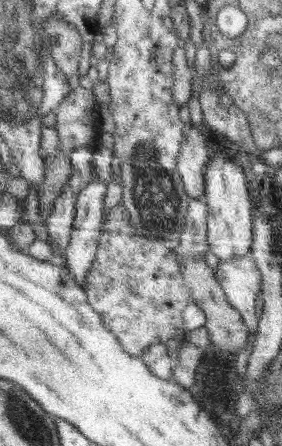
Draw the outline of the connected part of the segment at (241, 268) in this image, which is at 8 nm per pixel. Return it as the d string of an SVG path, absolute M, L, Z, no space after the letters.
M250 255L231 257L218 262L214 278L227 297L227 302L239 312L248 326L248 334L258 330L255 298L261 293L262 275Z

